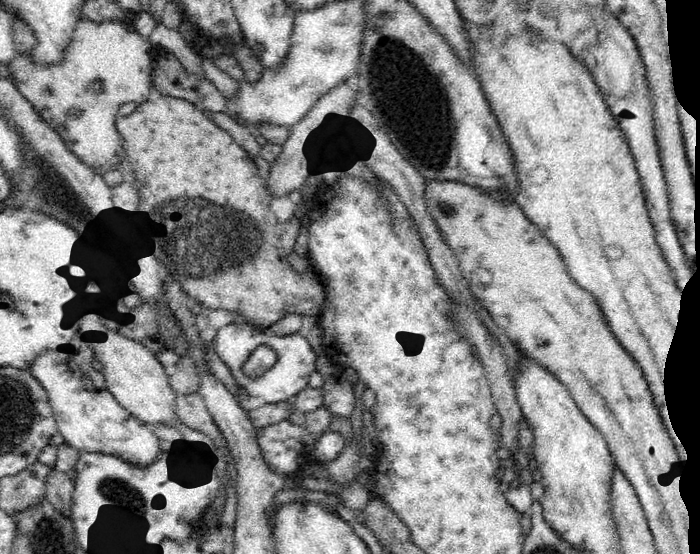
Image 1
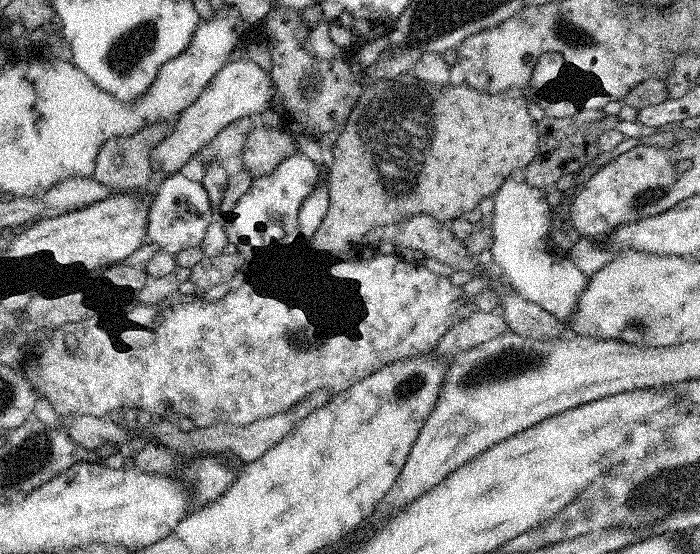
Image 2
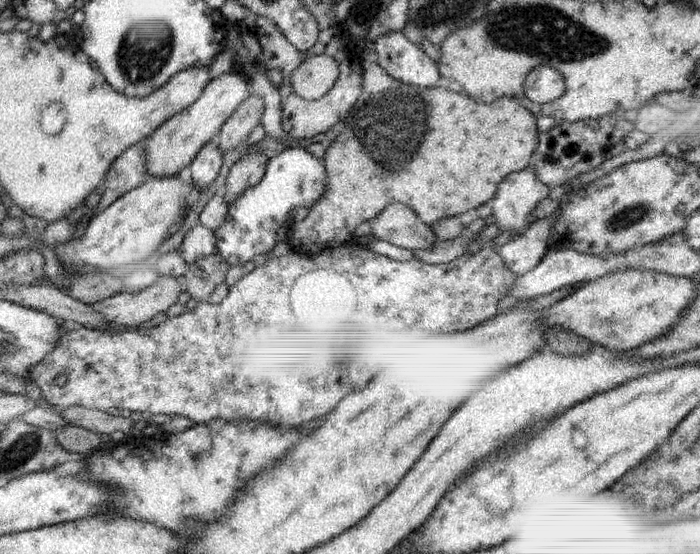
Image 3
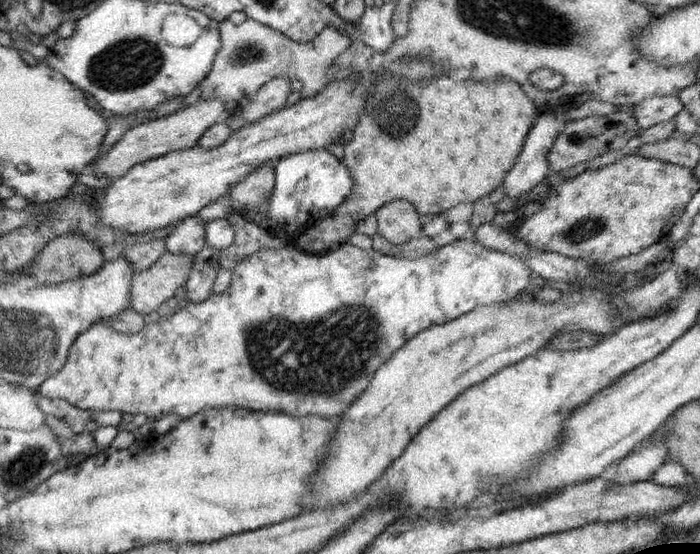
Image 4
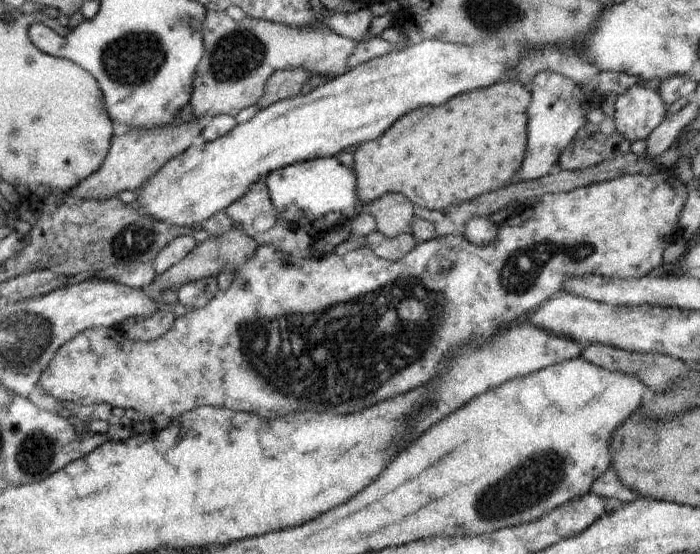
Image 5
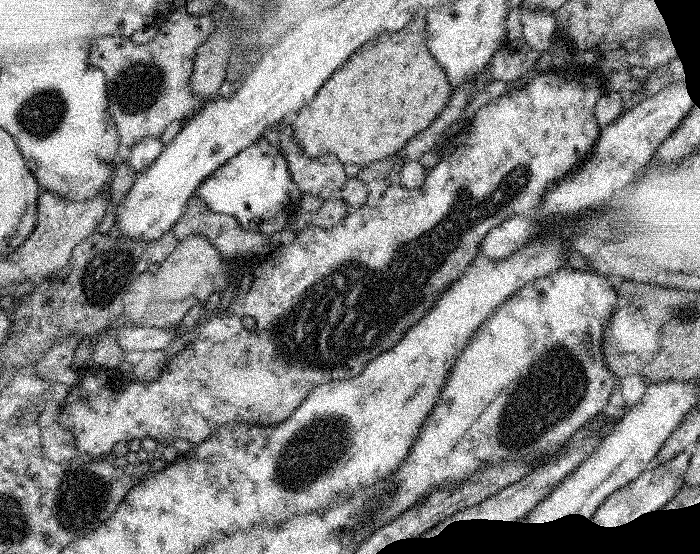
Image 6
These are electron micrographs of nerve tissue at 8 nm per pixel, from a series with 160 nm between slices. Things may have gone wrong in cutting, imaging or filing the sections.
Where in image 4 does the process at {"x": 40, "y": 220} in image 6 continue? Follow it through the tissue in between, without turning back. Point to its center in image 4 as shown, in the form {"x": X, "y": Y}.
{"x": 157, "y": 138}

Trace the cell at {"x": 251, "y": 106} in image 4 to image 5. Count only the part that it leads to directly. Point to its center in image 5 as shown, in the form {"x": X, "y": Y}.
{"x": 287, "y": 84}

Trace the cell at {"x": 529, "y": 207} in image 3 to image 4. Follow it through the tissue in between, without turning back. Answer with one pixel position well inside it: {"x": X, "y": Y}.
{"x": 532, "y": 169}

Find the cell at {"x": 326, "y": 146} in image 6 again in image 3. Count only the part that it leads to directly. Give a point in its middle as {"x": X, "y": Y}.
{"x": 438, "y": 151}

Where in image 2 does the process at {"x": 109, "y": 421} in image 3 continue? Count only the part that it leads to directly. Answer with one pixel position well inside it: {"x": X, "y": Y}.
{"x": 246, "y": 445}

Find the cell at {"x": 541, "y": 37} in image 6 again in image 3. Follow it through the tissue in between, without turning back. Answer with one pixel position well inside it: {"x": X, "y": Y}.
{"x": 654, "y": 118}

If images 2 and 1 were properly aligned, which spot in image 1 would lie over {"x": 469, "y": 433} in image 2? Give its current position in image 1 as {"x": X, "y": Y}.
{"x": 480, "y": 131}

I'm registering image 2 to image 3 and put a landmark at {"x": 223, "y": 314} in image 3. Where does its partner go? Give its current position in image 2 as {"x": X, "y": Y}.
{"x": 215, "y": 310}

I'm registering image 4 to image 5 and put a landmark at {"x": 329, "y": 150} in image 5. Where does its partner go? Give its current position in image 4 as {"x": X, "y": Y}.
{"x": 327, "y": 149}

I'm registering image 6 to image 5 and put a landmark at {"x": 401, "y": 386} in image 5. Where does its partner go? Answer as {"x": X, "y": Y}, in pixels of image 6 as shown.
{"x": 396, "y": 342}

